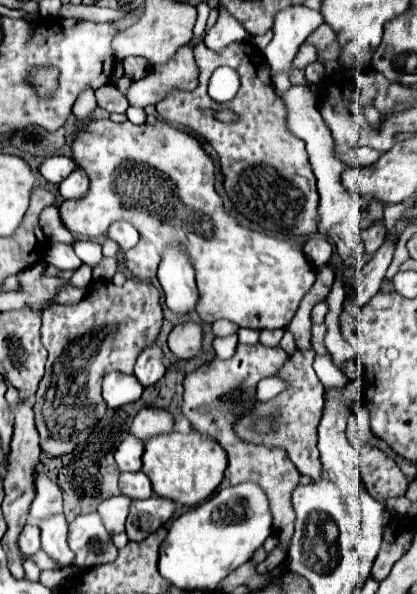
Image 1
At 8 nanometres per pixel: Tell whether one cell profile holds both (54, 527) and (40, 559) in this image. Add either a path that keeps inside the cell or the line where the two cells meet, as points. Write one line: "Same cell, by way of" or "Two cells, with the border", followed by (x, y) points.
Two cells, with the border (41, 550), (44, 550), (44, 553), (48, 555), (49, 560), (53, 560), (53, 562), (56, 565), (58, 565), (59, 568)

